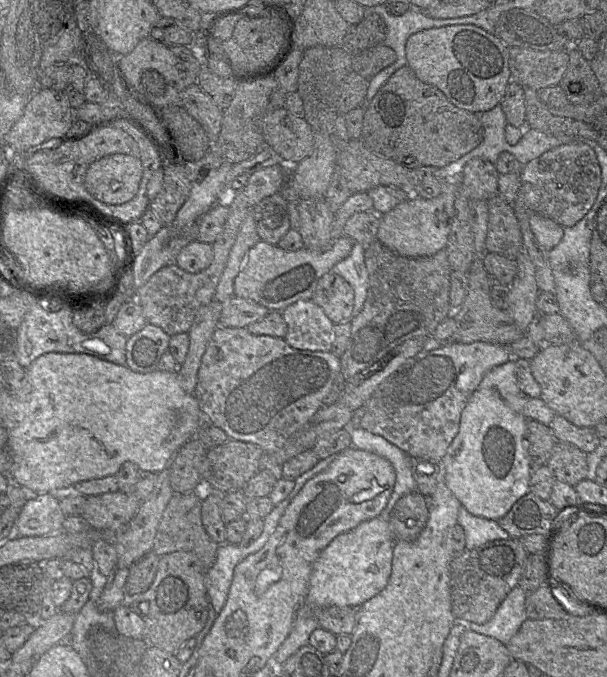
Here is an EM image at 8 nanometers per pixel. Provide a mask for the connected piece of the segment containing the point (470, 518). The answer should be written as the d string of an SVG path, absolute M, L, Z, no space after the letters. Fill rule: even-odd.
M464 507L458 511L457 524L465 533L465 549L472 550L494 540L507 540L510 535L497 521L480 518L470 514Z

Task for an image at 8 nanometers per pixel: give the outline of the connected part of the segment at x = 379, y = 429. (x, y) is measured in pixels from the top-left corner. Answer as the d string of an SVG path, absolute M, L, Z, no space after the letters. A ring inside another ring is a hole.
M455 342L430 351L422 350L397 368L374 390L363 405L357 424L373 434L382 436L409 457L440 462L458 432L462 410L484 375L512 358L507 346L488 342Z

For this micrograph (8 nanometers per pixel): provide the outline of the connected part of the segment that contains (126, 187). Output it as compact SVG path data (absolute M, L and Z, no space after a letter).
M115 153L94 161L84 176L86 190L106 205L124 204L137 194L143 174L139 158Z

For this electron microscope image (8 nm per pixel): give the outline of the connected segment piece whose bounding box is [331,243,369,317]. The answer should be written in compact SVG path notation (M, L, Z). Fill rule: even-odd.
M354 243L350 255L338 262L331 270L343 277L354 291L352 316L355 317L363 308L369 288L369 275L365 264L365 246Z

